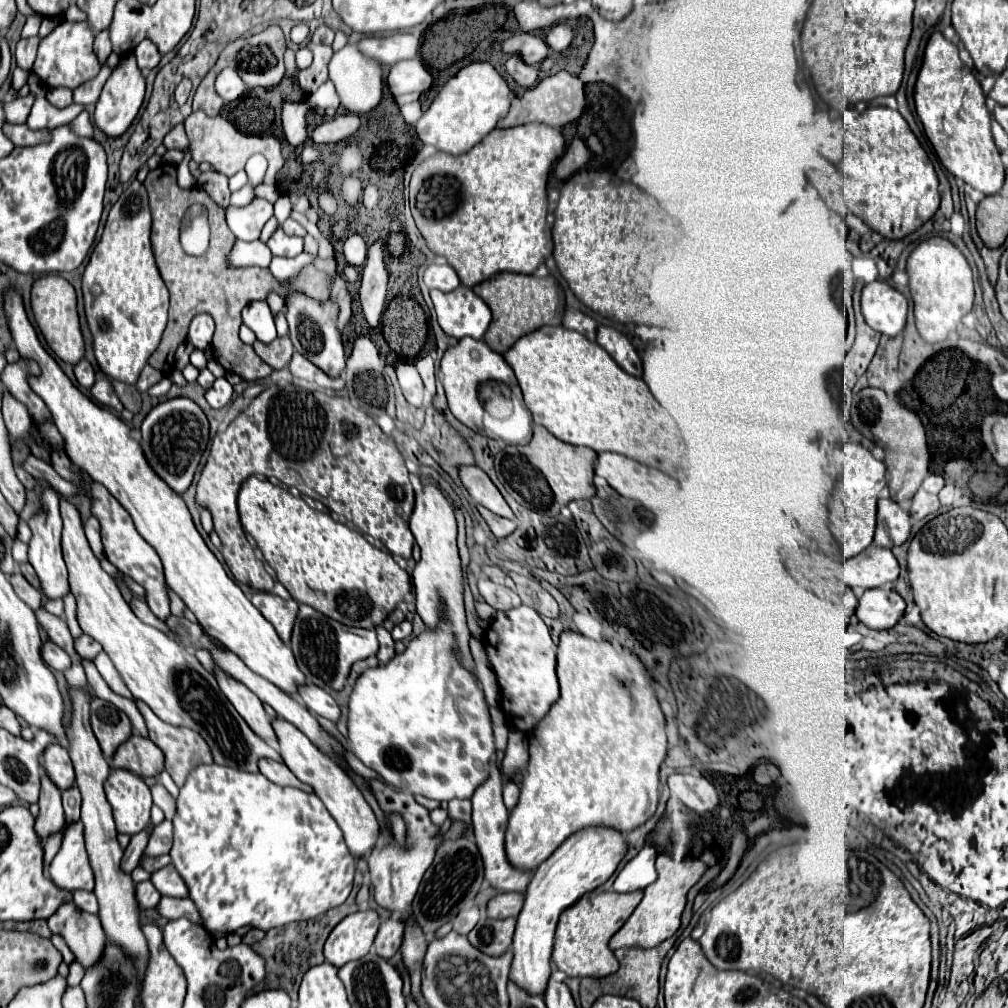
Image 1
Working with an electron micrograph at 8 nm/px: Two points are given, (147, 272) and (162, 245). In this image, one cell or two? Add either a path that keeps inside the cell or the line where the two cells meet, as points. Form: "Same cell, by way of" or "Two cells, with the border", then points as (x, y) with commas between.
Two cells, with the border (144, 183), (152, 213), (150, 238), (153, 253), (155, 254), (156, 264), (161, 277), (170, 293), (168, 323), (160, 345), (154, 352)

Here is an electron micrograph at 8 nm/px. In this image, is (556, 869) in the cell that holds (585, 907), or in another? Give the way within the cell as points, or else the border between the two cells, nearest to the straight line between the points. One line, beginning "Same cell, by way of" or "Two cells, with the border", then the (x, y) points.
Two cells, with the border (554, 969), (552, 952), (561, 913), (577, 903), (585, 893), (599, 889)

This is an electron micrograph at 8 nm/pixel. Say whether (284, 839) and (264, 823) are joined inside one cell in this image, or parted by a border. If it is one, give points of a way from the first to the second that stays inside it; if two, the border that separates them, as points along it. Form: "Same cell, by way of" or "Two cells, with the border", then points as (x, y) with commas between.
Same cell, by way of (274, 829)

